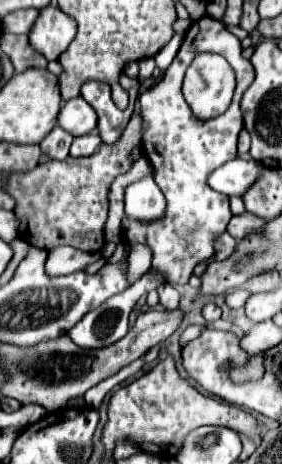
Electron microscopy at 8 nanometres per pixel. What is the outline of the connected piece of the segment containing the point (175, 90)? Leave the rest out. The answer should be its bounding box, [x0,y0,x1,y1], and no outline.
[123,17,253,285]

